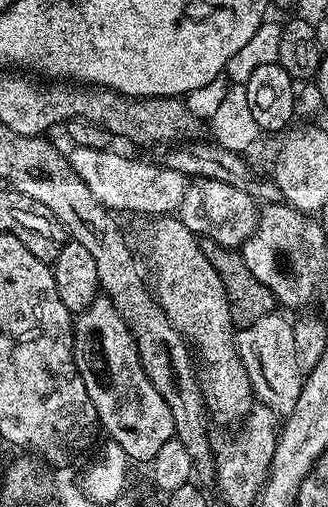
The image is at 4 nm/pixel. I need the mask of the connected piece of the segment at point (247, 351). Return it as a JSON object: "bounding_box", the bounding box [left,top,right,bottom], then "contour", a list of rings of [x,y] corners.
{"bounding_box":[236,314,303,417],"contour":[[[280,314],[264,316],[259,322],[244,325],[236,333],[237,357],[245,367],[253,395],[264,407],[276,412],[278,417],[288,416],[299,402],[303,373],[295,356],[295,334],[293,324],[285,321]]]}

